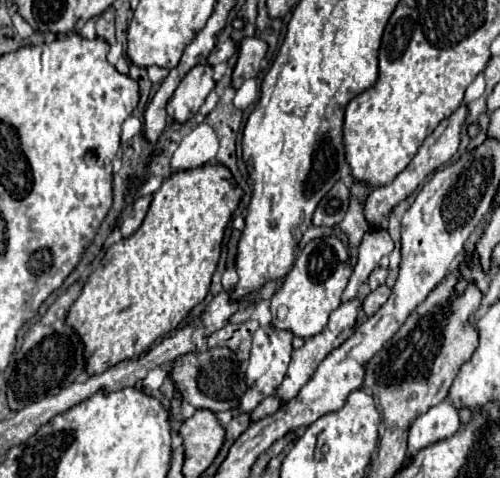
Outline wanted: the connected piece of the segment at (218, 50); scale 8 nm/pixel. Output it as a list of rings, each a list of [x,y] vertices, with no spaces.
[[[227,38],[227,40],[217,42],[217,46],[215,46],[215,50],[209,54],[207,62],[209,62],[211,66],[217,66],[217,64],[221,64],[221,62],[227,62],[233,54],[235,54],[233,40],[229,40],[229,38]]]

